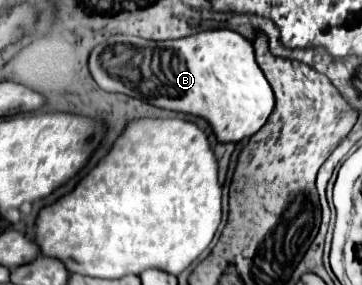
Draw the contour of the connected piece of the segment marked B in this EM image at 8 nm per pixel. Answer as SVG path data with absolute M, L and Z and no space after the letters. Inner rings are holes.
M209 30L165 42L117 34L95 50L89 70L105 92L127 94L159 108L205 118L219 142L249 138L273 112L273 90L255 62L253 44L237 32Z

